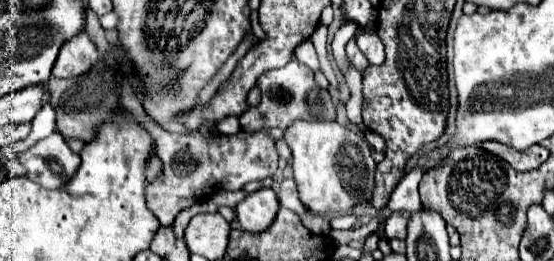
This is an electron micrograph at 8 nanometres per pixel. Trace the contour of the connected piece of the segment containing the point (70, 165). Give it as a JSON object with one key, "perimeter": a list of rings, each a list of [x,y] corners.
{"perimeter":[[[59,133],[37,141],[31,149],[19,155],[27,167],[27,177],[45,189],[65,187],[79,169],[79,155],[73,153]]]}

